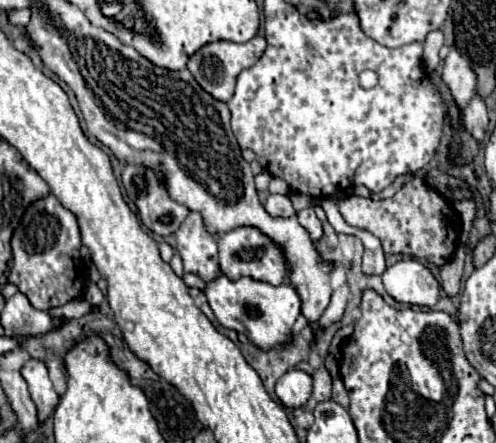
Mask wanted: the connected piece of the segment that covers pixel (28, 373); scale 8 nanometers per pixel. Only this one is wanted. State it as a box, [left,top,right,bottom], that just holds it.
[21,359,57,423]

